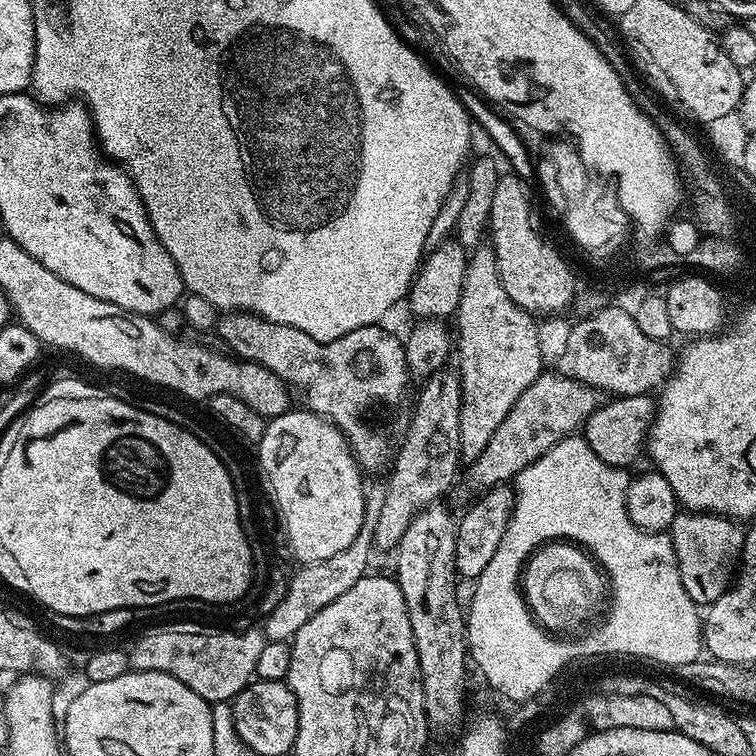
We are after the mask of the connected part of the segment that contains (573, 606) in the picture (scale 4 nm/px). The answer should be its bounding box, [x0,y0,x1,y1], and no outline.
[512,536,618,644]

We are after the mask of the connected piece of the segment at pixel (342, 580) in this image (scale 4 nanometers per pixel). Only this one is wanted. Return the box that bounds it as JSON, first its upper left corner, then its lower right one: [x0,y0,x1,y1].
[262,514,375,641]

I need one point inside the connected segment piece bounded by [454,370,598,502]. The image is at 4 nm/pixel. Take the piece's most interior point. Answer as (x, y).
(554, 406)

